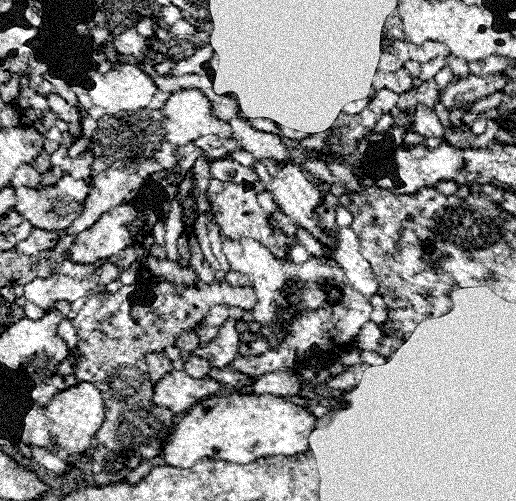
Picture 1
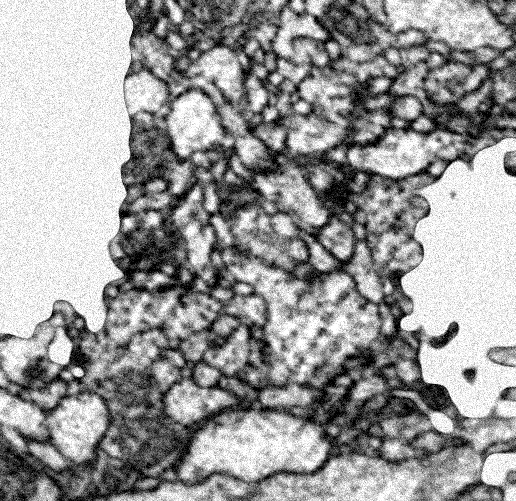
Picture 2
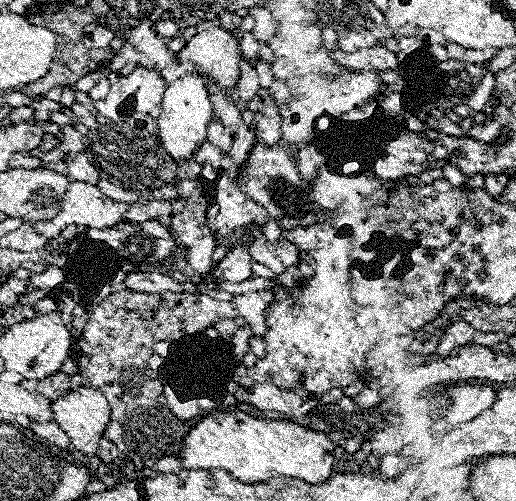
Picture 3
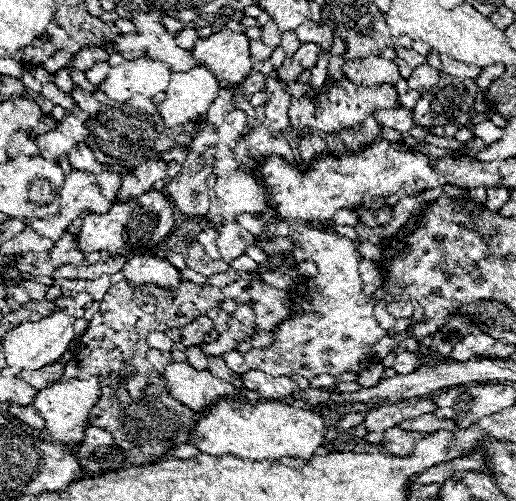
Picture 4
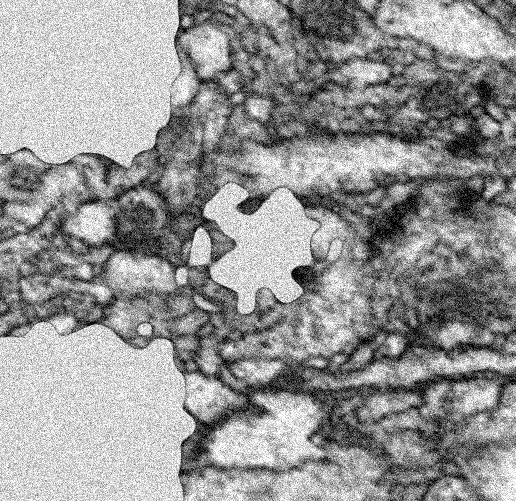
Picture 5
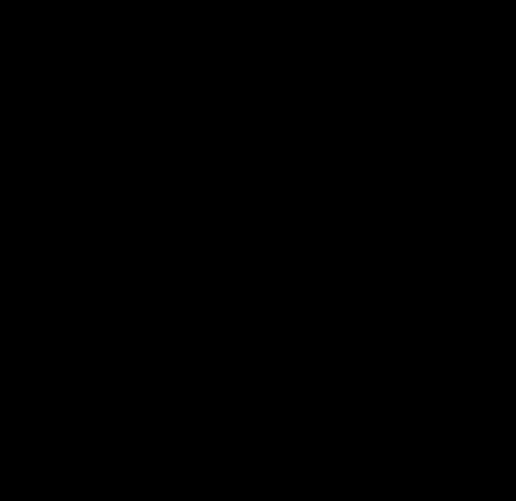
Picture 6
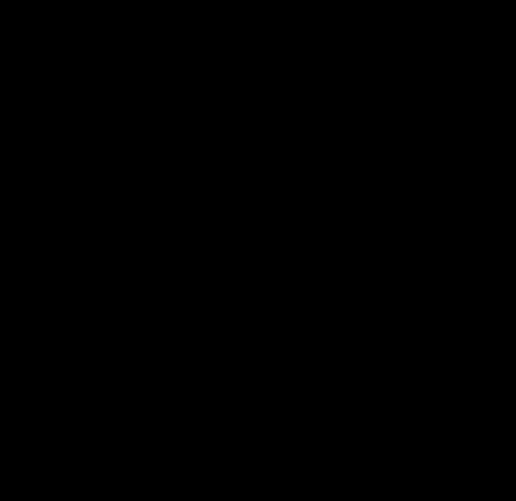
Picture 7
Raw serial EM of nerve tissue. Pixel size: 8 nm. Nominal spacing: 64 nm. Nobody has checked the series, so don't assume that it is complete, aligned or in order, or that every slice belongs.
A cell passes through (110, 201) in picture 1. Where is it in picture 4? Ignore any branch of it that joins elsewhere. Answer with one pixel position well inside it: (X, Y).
(82, 193)

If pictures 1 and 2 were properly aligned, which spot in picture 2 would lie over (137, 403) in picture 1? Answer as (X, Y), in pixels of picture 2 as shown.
(144, 414)

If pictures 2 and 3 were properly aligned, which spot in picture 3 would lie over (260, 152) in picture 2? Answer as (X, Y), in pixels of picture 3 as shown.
(254, 153)

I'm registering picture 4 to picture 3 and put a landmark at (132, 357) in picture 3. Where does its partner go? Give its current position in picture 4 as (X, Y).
(130, 348)

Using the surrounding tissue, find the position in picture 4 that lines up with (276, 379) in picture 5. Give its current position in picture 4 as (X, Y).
(285, 394)

